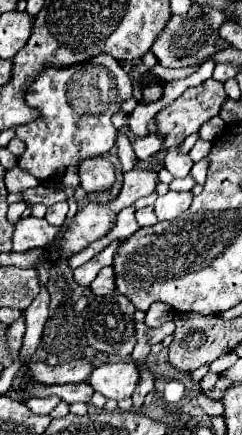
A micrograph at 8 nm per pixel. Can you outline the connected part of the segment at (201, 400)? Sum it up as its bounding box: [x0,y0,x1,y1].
[198,391,224,417]

